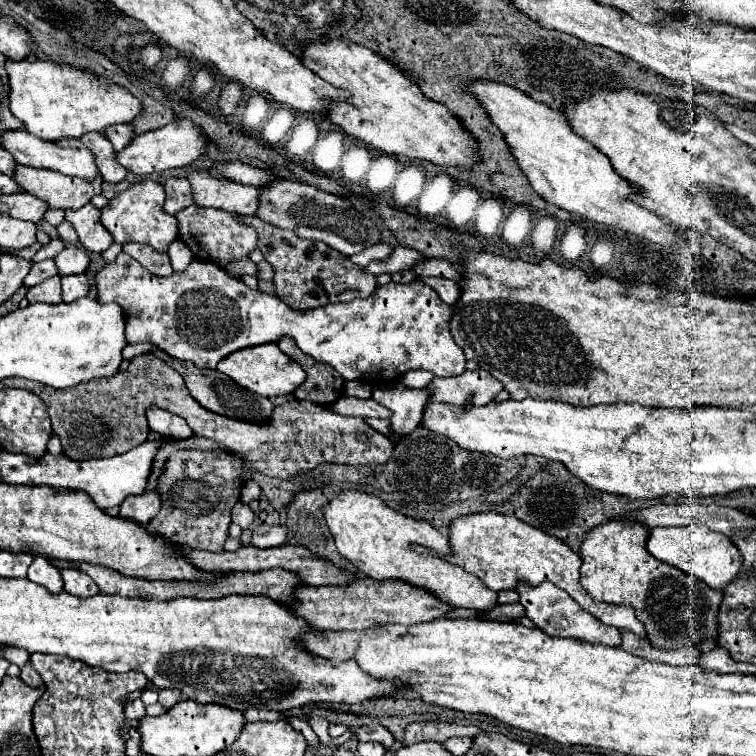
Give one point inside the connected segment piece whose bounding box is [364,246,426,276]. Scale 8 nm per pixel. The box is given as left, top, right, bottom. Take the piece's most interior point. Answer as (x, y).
(402, 258)

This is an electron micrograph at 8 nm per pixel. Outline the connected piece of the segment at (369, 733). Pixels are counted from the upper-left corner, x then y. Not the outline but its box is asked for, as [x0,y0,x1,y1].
[356,724,394,750]

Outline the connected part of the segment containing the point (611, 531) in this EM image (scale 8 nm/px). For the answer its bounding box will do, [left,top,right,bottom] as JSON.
[580,520,722,648]

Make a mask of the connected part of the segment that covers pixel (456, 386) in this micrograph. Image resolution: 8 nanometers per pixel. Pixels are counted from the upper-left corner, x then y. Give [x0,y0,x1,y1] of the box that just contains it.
[428,368,504,406]

